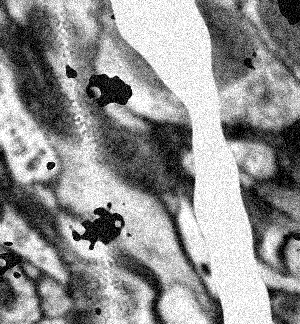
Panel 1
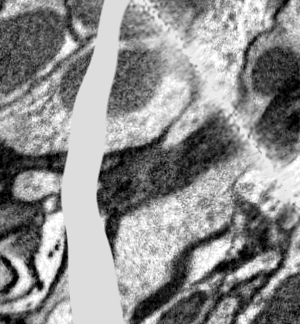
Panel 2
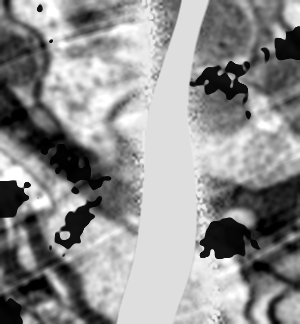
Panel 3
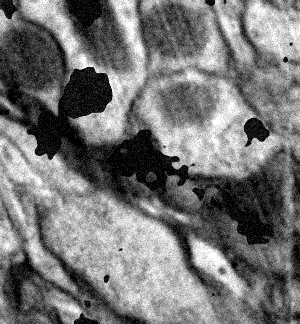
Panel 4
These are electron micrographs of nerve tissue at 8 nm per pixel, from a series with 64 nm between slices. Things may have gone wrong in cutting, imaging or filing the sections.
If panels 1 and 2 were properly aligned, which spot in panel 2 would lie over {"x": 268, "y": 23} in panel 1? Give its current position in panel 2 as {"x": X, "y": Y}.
{"x": 52, "y": 55}

